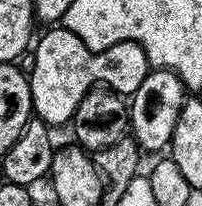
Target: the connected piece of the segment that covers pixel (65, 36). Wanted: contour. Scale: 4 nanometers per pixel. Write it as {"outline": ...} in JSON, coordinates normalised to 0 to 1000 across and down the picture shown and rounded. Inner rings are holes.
{"outline":[[[277,121],[248,136],[168,218],[168,306],[144,350],[149,437],[168,510],[168,549],[228,602],[282,617],[332,592],[342,602],[376,563],[396,500],[465,417],[515,408],[550,447],[604,471],[658,466],[678,422],[728,374],[748,311],[728,286],[728,257],[703,218],[663,199],[614,194],[525,233],[510,252],[455,257],[406,189],[356,150],[337,150],[322,121]]]}

